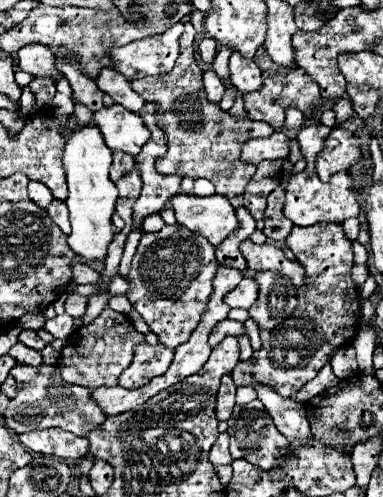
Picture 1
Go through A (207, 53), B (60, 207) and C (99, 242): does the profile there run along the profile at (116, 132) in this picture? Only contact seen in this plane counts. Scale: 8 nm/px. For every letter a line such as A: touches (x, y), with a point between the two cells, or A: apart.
A: apart
B: apart
C: touches (103, 136)

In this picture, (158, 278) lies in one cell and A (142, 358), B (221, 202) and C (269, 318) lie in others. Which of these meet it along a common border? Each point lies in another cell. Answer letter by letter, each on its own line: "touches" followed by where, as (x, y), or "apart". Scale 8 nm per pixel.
A: touches (167, 346)
B: touches (197, 234)
C: apart

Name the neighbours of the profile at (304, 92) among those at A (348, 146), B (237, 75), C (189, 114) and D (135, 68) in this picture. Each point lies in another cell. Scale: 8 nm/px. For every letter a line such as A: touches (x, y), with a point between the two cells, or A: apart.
A: apart
B: touches (261, 78)
C: touches (260, 120)
D: apart

